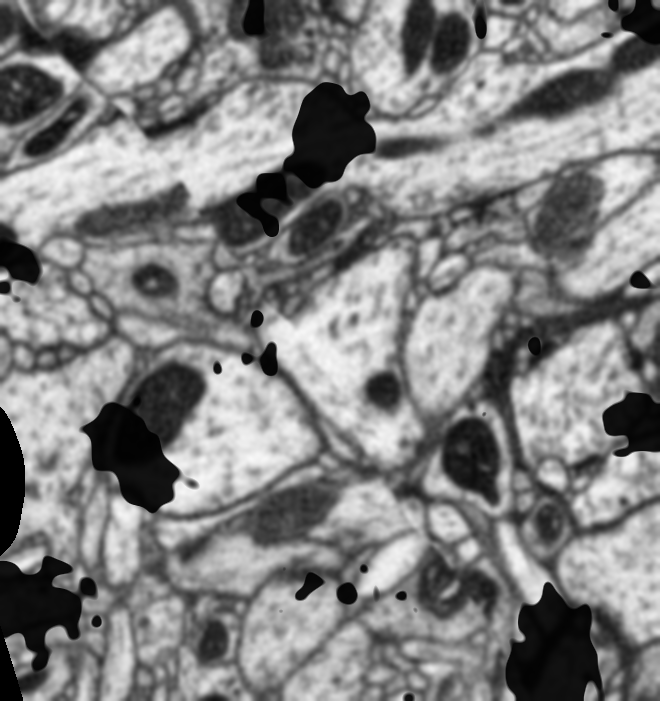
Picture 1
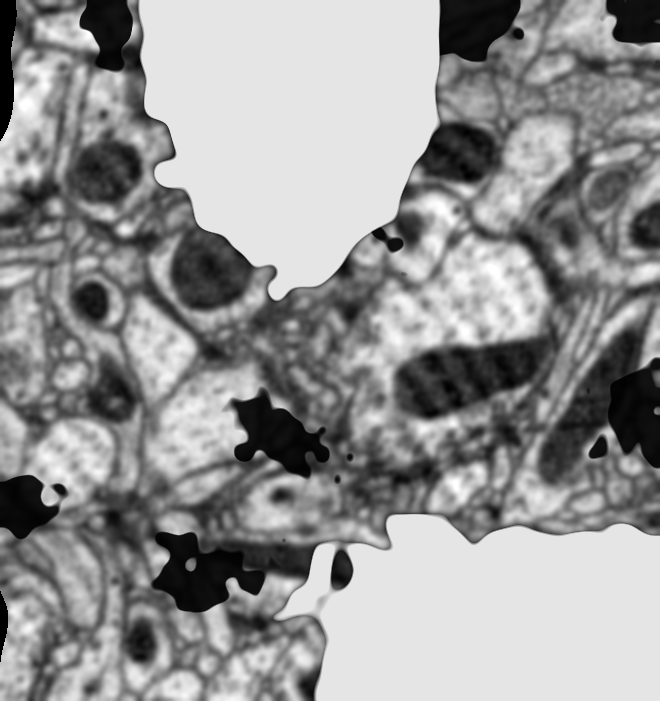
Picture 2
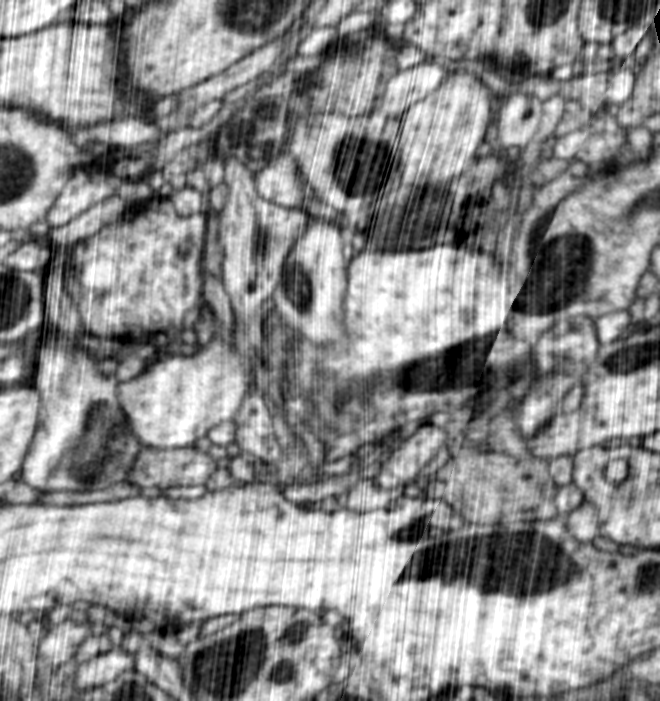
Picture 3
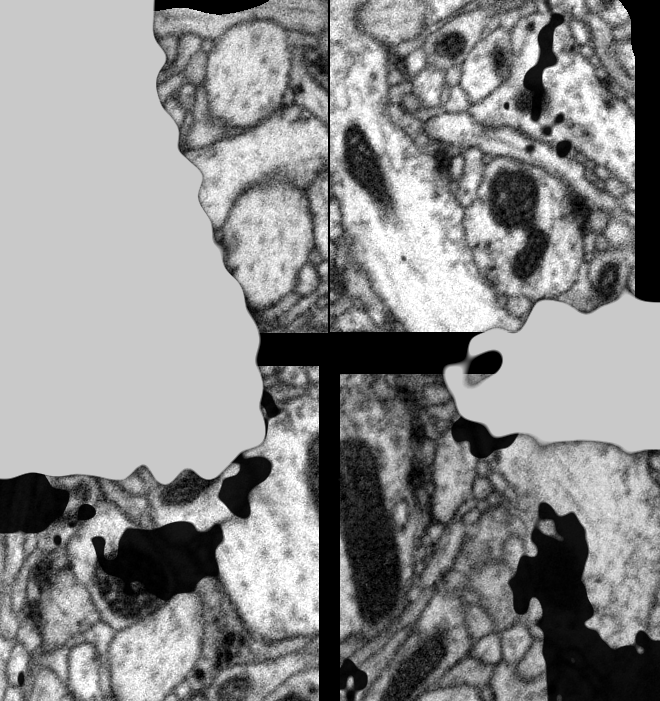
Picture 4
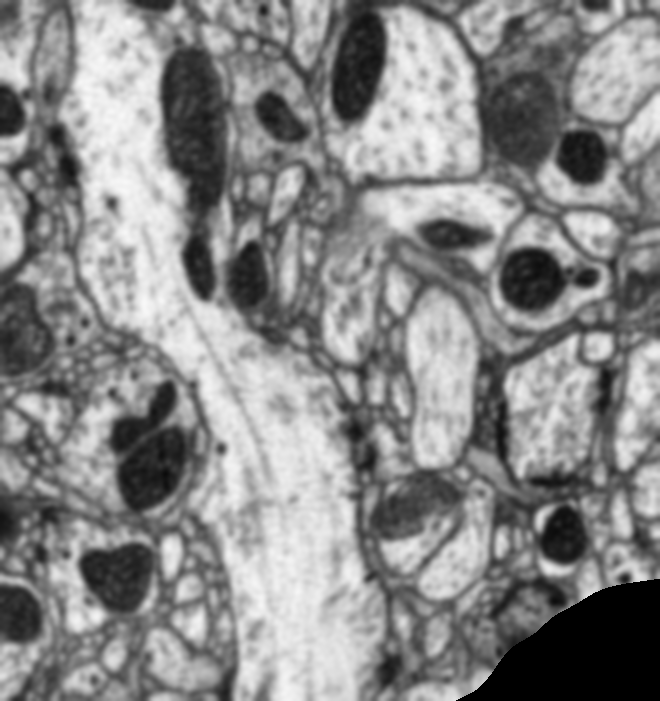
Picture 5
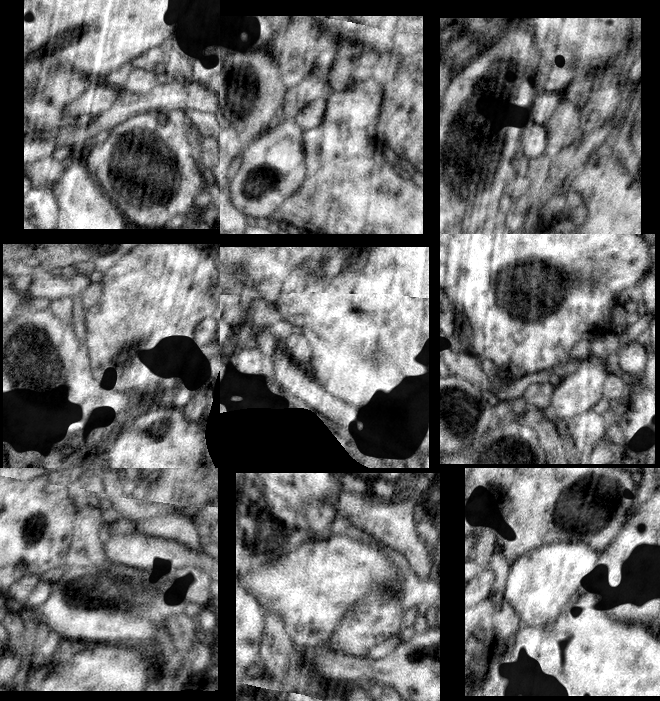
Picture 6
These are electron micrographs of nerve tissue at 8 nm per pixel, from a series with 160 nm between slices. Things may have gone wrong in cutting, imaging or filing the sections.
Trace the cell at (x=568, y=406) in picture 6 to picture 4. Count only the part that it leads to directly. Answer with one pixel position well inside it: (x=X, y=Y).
(x=455, y=469)

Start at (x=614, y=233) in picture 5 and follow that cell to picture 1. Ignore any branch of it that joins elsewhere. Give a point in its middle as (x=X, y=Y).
(x=447, y=524)

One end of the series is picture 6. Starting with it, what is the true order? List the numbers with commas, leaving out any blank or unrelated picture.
6, 2, 4, 3, 5, 1

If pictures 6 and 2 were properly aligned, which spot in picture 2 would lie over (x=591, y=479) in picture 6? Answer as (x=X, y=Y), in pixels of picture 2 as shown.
(x=446, y=131)

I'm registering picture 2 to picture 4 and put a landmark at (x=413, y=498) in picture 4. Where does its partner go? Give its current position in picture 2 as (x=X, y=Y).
(x=482, y=429)

